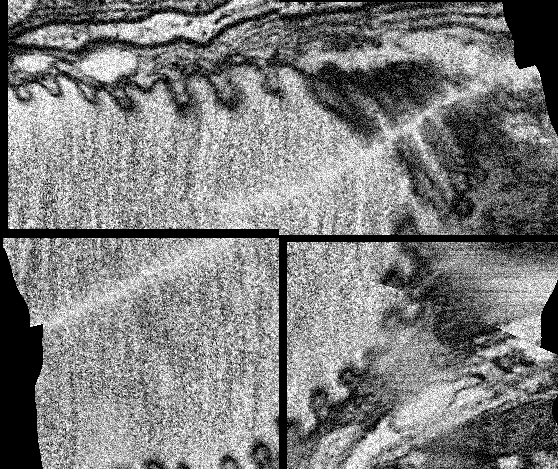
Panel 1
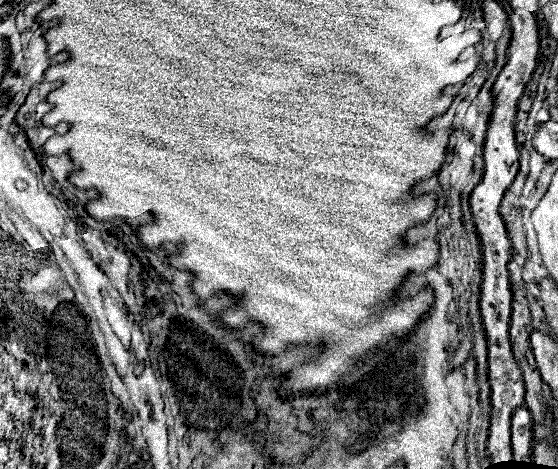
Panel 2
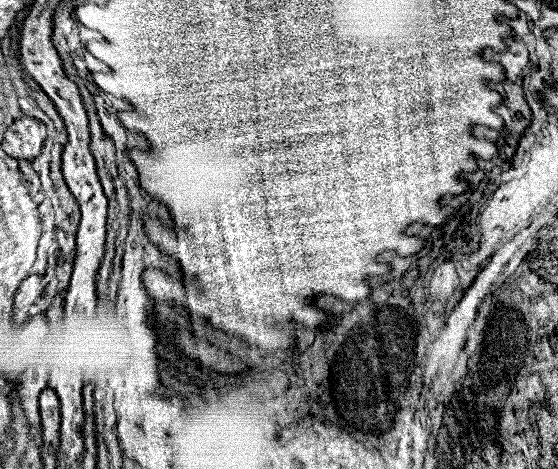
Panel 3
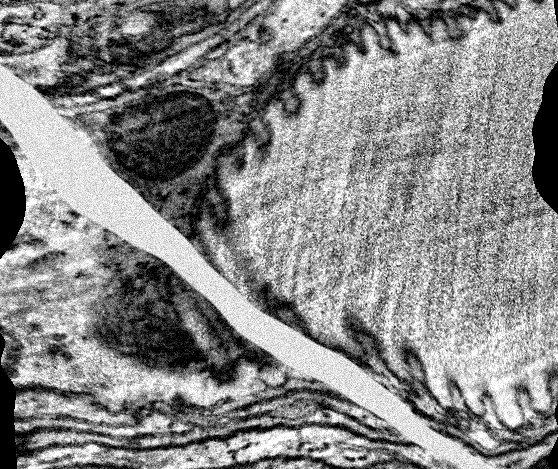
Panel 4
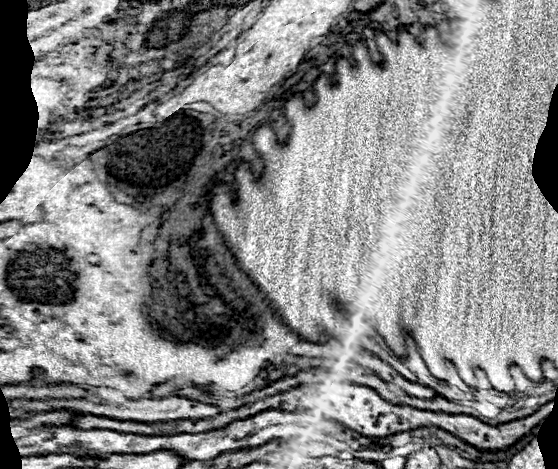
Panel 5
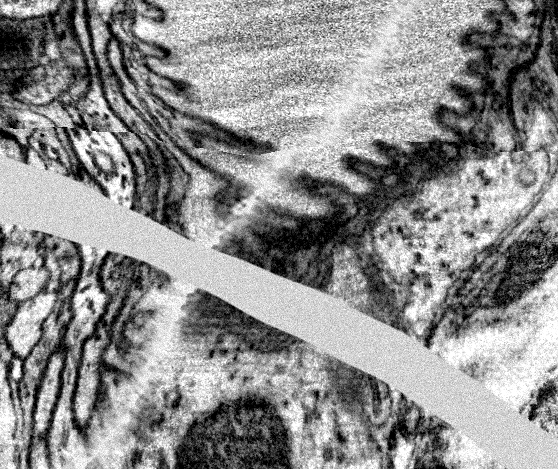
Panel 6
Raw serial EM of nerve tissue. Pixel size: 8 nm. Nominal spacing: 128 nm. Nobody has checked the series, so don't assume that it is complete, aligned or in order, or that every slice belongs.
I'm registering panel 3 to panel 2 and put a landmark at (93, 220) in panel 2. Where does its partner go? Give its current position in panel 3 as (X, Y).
(457, 221)

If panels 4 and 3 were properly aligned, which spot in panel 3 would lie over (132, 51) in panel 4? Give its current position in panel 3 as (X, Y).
(463, 382)

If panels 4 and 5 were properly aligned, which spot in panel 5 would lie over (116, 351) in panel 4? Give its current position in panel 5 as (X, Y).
(129, 341)

